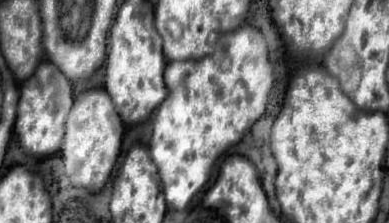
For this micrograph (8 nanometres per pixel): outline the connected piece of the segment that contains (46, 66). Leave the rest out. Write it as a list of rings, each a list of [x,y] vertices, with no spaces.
[[[42,60],[36,72],[20,86],[16,134],[26,152],[34,156],[50,156],[60,150],[64,138],[64,122],[68,110],[72,108],[72,100],[72,82],[50,60]]]

